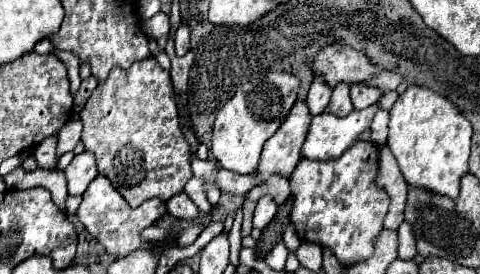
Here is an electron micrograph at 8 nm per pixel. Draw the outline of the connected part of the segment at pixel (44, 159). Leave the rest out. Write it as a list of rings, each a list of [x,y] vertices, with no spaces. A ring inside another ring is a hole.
[[[49,136],[41,144],[35,146],[33,158],[37,160],[39,168],[51,170],[55,166],[55,148],[57,148],[57,136]]]

